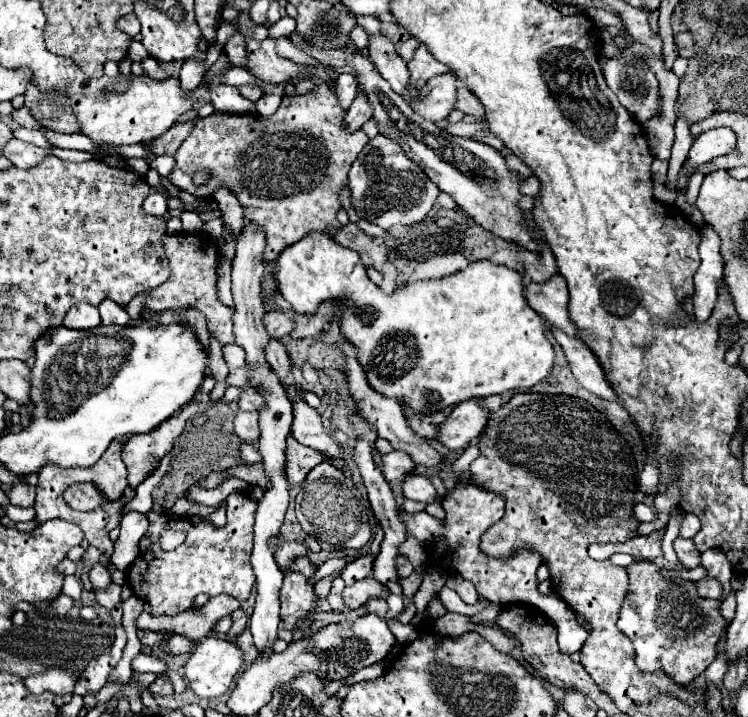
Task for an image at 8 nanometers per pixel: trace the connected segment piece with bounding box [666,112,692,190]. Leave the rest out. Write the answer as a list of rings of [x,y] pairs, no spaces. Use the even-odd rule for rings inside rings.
[[[678,112],[678,120],[676,120],[676,138],[674,138],[674,146],[672,146],[672,156],[670,156],[670,168],[668,168],[668,180],[666,186],[670,190],[676,190],[676,180],[678,180],[678,172],[682,168],[682,162],[688,156],[690,144],[692,144],[692,132],[690,132],[692,122],[686,120],[680,112]]]

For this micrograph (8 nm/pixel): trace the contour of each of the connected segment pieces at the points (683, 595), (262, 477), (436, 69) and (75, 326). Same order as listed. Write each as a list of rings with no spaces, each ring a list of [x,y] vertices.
[[[636,562],[628,570],[630,576],[630,594],[622,604],[622,612],[618,618],[618,628],[622,634],[626,634],[634,648],[636,648],[636,666],[644,672],[652,670],[664,670],[668,676],[672,676],[678,684],[690,684],[698,674],[702,674],[712,660],[716,658],[716,642],[720,640],[724,632],[724,618],[720,616],[720,602],[718,600],[708,600],[698,596],[696,584],[690,580],[682,578],[666,578],[662,576],[662,566],[654,562]]]
[[[262,462],[258,464],[250,464],[250,466],[234,466],[228,470],[230,476],[236,476],[236,478],[242,478],[246,480],[248,484],[254,484],[254,486],[262,486],[262,488],[268,488],[270,484],[266,484],[266,472],[264,472],[264,466]]]
[[[420,44],[420,48],[416,50],[414,58],[408,62],[410,74],[412,74],[412,84],[416,84],[416,88],[422,88],[430,78],[440,76],[450,72],[450,66],[438,62],[424,44]]]
[[[76,304],[74,308],[68,310],[64,318],[64,326],[72,330],[90,330],[100,326],[100,314],[90,304]]]

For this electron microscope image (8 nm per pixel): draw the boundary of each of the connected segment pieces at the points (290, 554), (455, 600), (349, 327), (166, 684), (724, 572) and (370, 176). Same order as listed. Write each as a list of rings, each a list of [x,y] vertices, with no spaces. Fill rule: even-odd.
[[[280,542],[276,552],[276,562],[280,568],[286,568],[292,564],[298,556],[310,556],[310,548],[302,546],[300,542]]]
[[[444,586],[444,588],[440,590],[438,598],[440,598],[440,602],[448,608],[448,612],[456,612],[456,614],[464,614],[464,616],[474,616],[476,612],[488,608],[488,604],[490,604],[490,602],[476,602],[474,606],[468,606],[468,604],[464,604],[464,602],[460,600],[460,596],[458,596],[454,590],[450,590],[448,586]]]
[[[310,232],[296,244],[286,246],[274,266],[280,294],[298,314],[316,312],[318,304],[328,298],[348,300],[344,310],[338,310],[336,316],[342,318],[342,332],[356,346],[370,384],[386,396],[412,404],[416,412],[444,410],[476,396],[530,390],[544,380],[554,366],[554,348],[546,338],[546,324],[540,314],[528,306],[522,276],[490,260],[472,262],[466,270],[444,278],[406,284],[392,296],[386,296],[370,282],[356,252],[338,246],[328,234],[324,236],[324,232]]]
[[[158,676],[158,678],[150,684],[150,690],[152,690],[152,694],[160,694],[160,696],[174,694],[174,686],[172,686],[170,678],[166,678],[166,676]]]
[[[706,550],[702,566],[708,568],[708,576],[714,576],[724,586],[724,596],[730,592],[730,578],[732,578],[732,566],[722,550]]]
[[[378,134],[364,146],[350,168],[350,192],[352,206],[356,208],[360,218],[388,230],[396,224],[410,226],[424,220],[426,214],[432,210],[440,188],[424,174],[424,170],[414,160],[406,156],[396,140]]]

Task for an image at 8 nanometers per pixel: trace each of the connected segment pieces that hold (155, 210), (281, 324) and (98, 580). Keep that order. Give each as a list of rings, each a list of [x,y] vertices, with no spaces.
[[[152,192],[146,200],[144,200],[144,210],[152,212],[152,214],[166,214],[168,206],[166,206],[166,198],[160,192]]]
[[[294,310],[268,312],[268,316],[264,316],[264,324],[266,324],[266,328],[268,328],[268,334],[270,334],[270,336],[276,336],[276,338],[288,336],[288,334],[296,328],[294,316],[296,316]]]
[[[96,564],[96,566],[90,570],[90,582],[92,582],[94,590],[106,590],[106,588],[112,584],[112,578],[110,578],[108,568],[104,568],[102,564]]]

